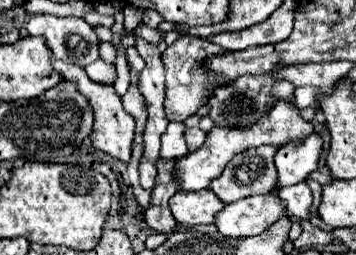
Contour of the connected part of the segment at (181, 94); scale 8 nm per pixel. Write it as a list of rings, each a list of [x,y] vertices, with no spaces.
[[[190,35],[180,37],[174,45],[170,45],[162,53],[162,61],[166,65],[166,101],[164,101],[164,107],[166,107],[168,121],[184,121],[186,117],[194,115],[198,111],[198,107],[202,107],[208,101],[208,97],[216,91],[216,87],[228,85],[228,81],[224,77],[218,75],[218,79],[214,79],[214,75],[204,69],[206,61],[210,57],[224,55],[224,53],[228,53],[228,51],[220,49],[220,45],[216,45],[208,39],[190,37]]]

